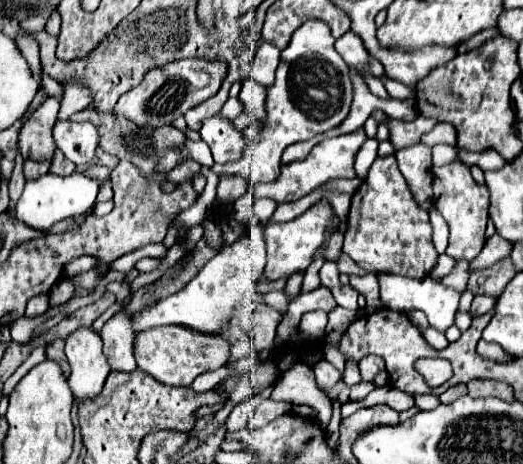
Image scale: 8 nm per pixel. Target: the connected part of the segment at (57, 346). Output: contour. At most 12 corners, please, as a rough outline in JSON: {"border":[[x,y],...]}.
{"border":[[63,339],[47,347],[47,357],[59,363],[65,377],[69,375],[69,363],[65,357]]}

